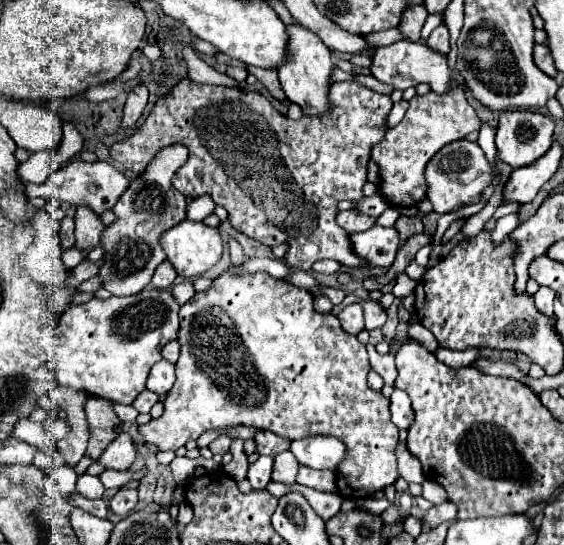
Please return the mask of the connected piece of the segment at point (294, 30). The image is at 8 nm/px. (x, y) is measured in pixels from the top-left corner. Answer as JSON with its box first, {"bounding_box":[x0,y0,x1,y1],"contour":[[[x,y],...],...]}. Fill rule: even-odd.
{"bounding_box":[277,24,331,114],"contour":[[[287,24],[287,58],[277,68],[277,72],[283,92],[291,102],[299,104],[305,114],[323,114],[331,108],[331,102],[327,98],[331,68],[331,52],[323,40],[301,24]]]}

